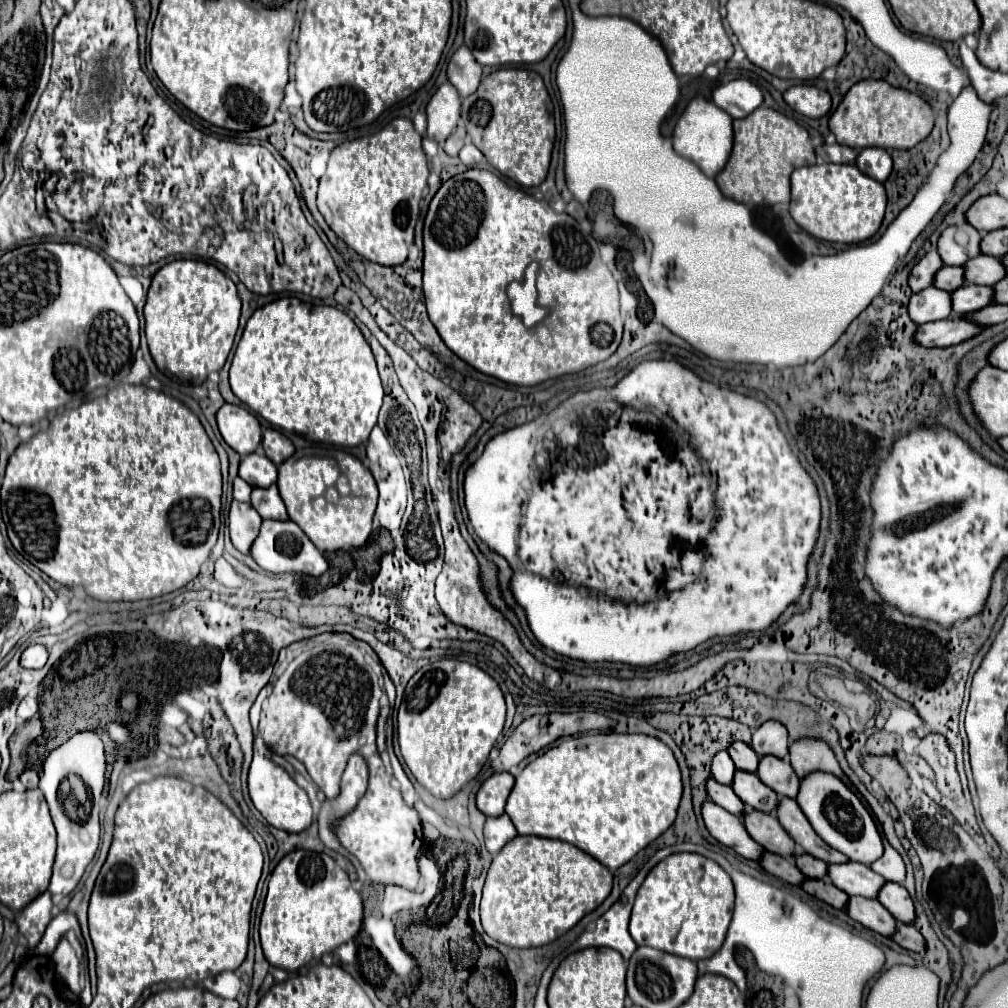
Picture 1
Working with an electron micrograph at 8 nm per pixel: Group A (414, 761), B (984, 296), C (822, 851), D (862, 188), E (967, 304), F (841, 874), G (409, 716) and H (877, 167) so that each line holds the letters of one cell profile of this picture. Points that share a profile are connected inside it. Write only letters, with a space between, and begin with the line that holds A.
A G
B E
C
D
F
H

